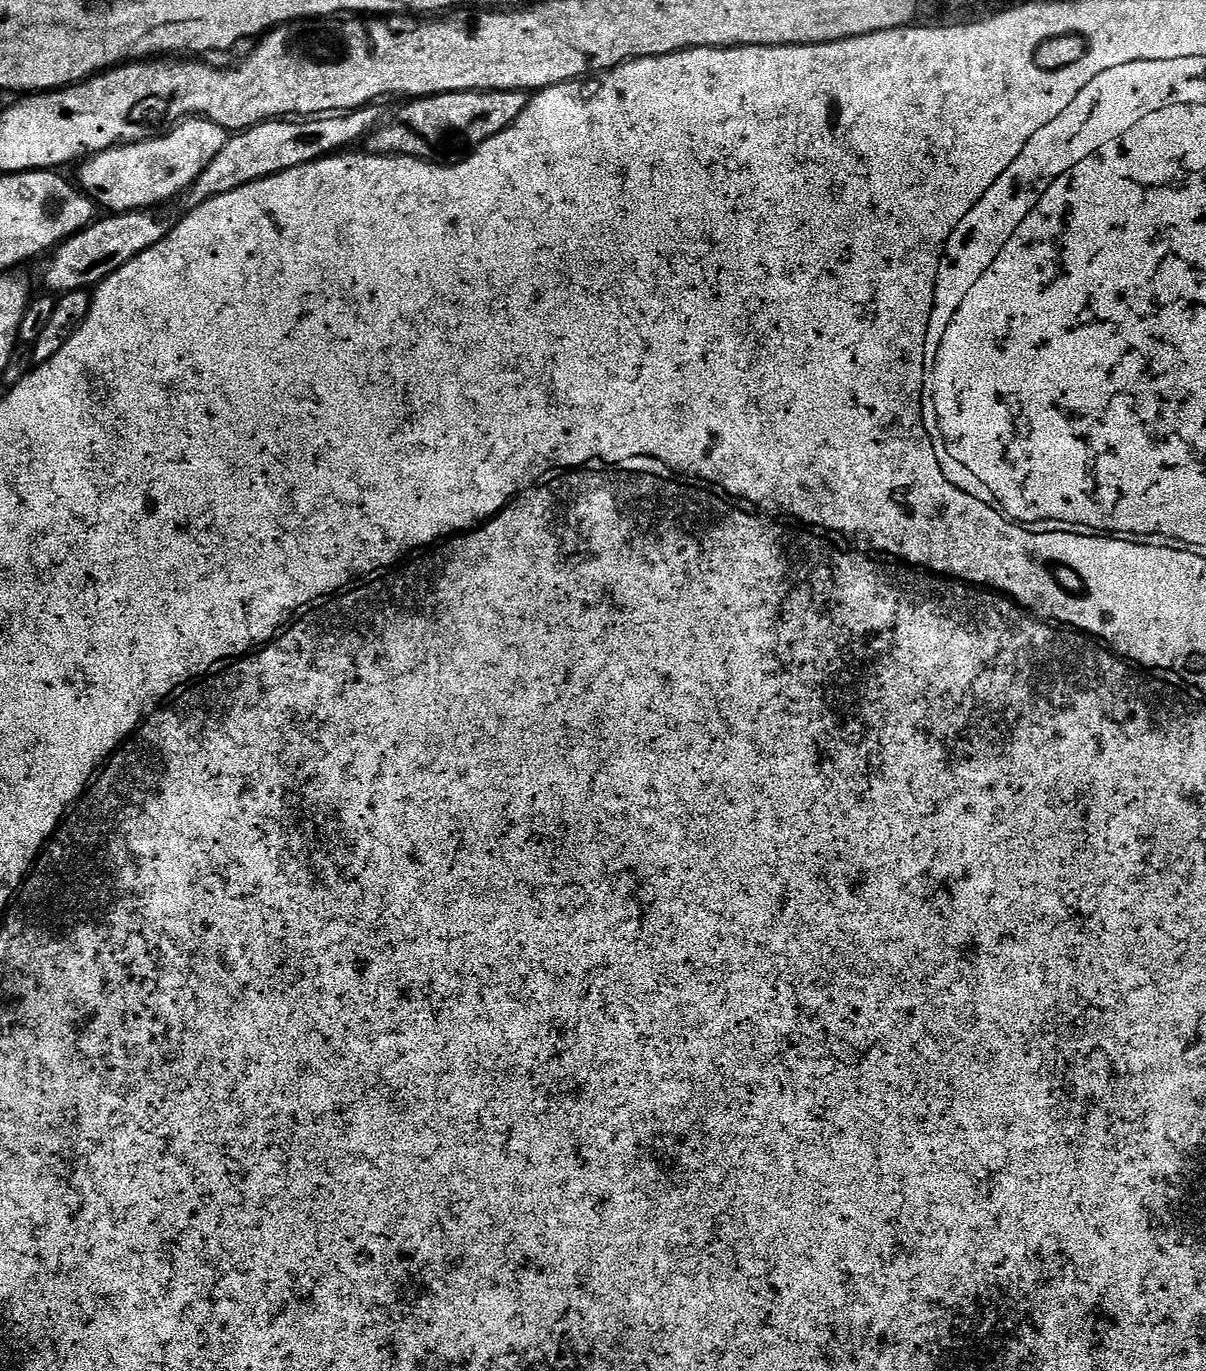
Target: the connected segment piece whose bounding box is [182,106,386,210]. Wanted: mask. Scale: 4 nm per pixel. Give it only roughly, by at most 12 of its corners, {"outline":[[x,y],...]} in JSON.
{"outline":[[380,106],[265,120],[229,135],[185,209],[351,149]]}

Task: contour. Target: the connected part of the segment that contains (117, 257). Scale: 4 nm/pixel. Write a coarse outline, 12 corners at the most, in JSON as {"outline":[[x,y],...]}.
{"outline":[[156,210],[108,214],[51,253],[56,294],[98,286],[168,235]]}

